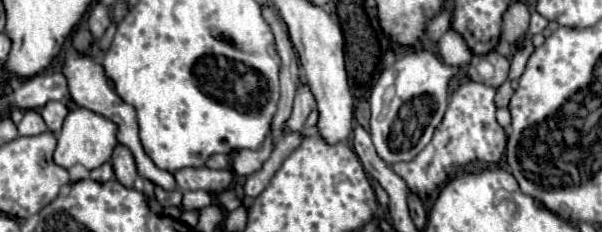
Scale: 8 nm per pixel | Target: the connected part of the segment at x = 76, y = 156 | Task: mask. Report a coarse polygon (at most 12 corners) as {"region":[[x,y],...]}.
{"region":[[87,108],[67,114],[53,158],[95,170],[117,144],[111,120]]}

